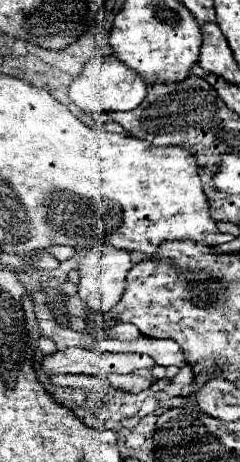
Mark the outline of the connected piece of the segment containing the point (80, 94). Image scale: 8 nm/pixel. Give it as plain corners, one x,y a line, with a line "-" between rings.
109,55
109,57
93,57
91,61
87,61
87,65
83,67
81,75
77,75
69,87
69,97
71,101
83,109
85,113
97,113
97,111
131,111
135,109
143,97
147,95
145,91
145,83
137,77
135,71
127,69
117,57

